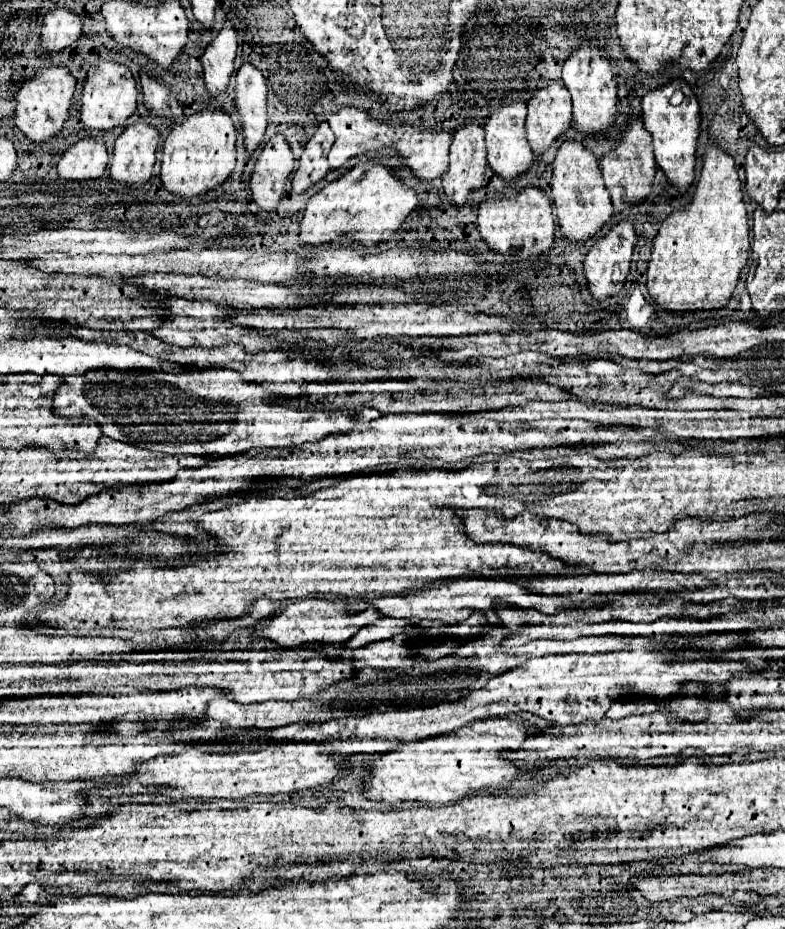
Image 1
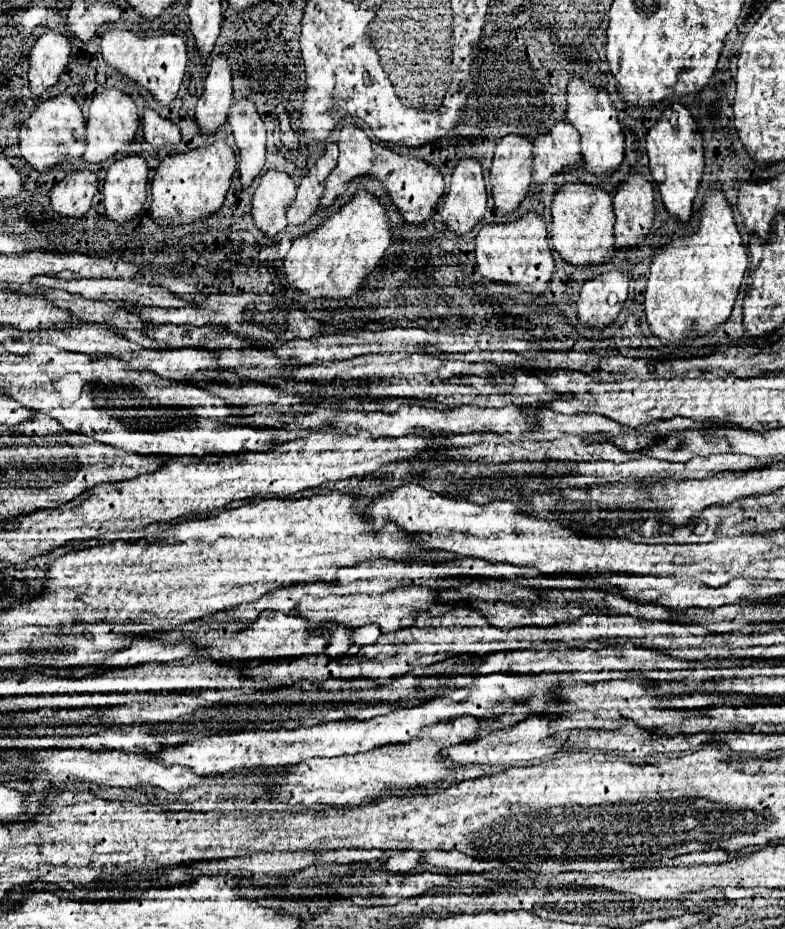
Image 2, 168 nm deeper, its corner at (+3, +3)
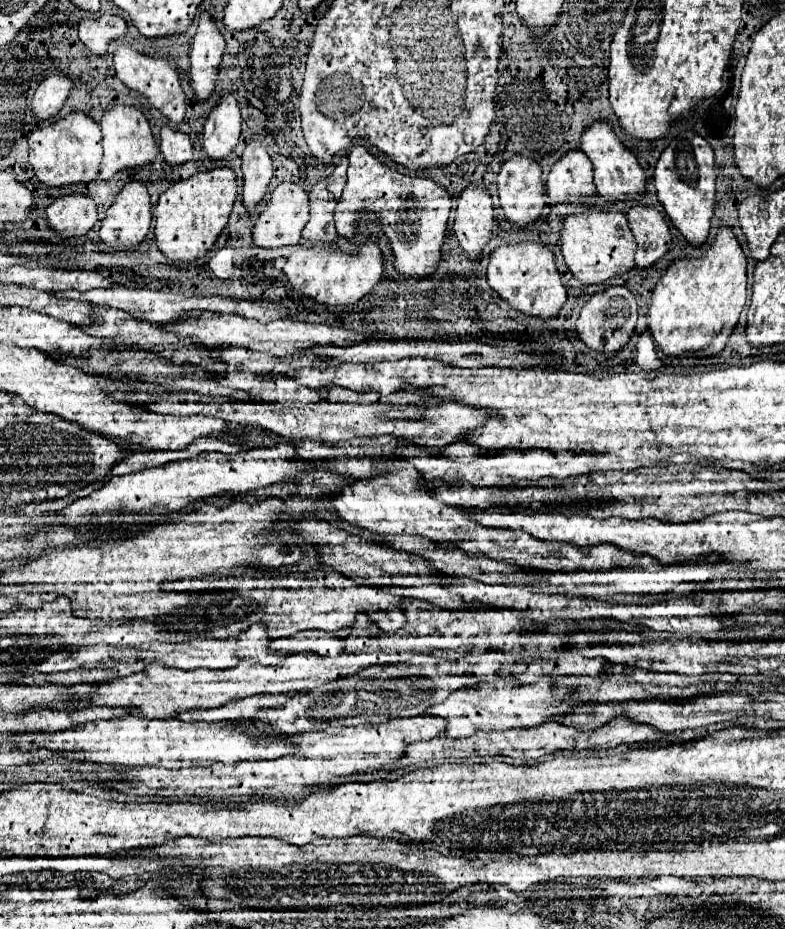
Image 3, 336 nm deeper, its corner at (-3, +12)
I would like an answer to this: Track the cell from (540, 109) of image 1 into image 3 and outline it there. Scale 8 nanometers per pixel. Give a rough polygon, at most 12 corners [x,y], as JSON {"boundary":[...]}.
{"boundary":[[584,151],[556,161],[546,187],[552,205],[596,195]]}

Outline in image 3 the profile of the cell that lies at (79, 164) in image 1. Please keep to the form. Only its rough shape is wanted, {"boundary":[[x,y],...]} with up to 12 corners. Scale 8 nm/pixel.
{"boundary":[[66,195],[46,209],[60,239],[80,239],[96,223],[86,195]]}

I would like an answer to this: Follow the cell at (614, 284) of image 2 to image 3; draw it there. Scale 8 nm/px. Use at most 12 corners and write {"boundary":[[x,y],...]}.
{"boundary":[[626,287],[584,305],[576,337],[612,359],[636,331]]}

